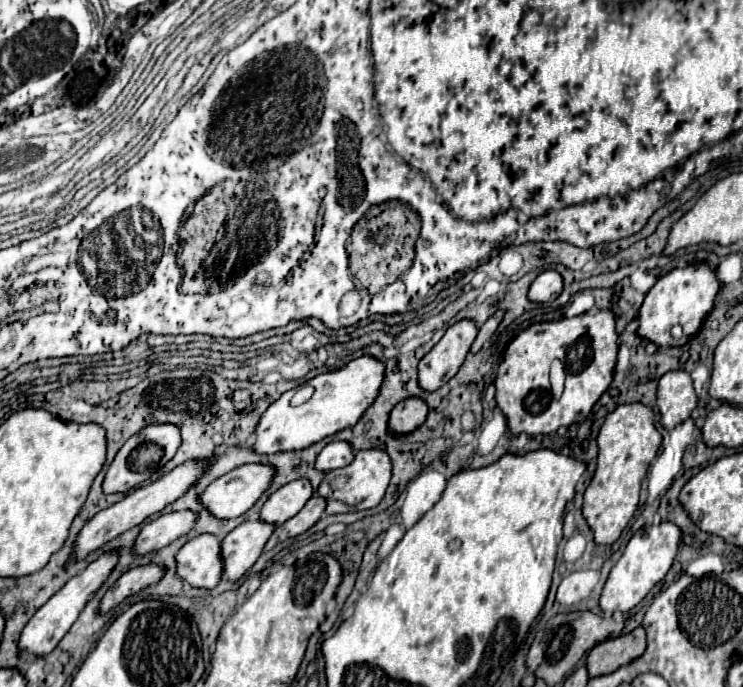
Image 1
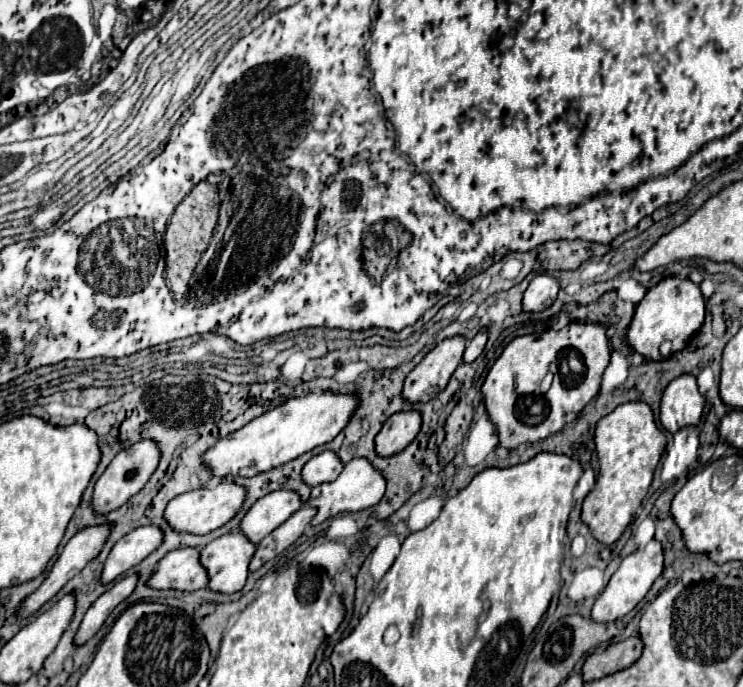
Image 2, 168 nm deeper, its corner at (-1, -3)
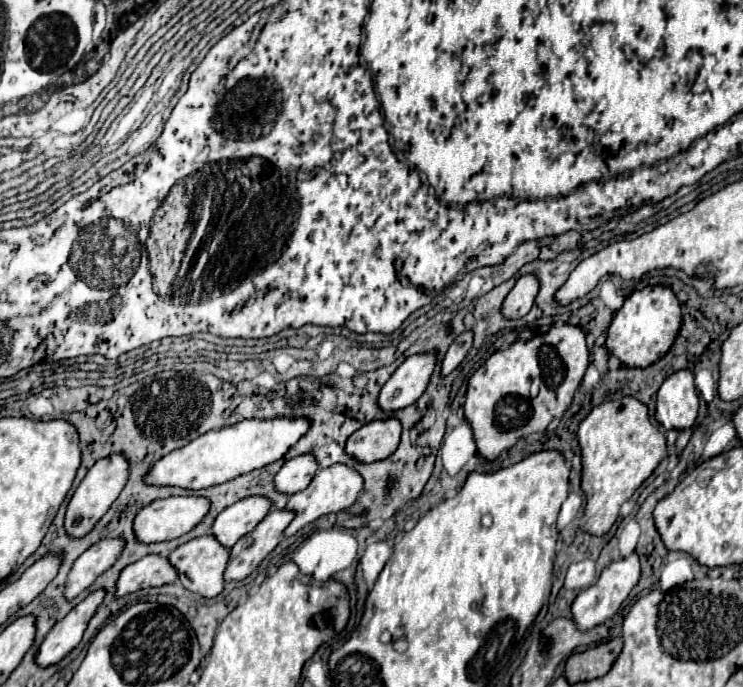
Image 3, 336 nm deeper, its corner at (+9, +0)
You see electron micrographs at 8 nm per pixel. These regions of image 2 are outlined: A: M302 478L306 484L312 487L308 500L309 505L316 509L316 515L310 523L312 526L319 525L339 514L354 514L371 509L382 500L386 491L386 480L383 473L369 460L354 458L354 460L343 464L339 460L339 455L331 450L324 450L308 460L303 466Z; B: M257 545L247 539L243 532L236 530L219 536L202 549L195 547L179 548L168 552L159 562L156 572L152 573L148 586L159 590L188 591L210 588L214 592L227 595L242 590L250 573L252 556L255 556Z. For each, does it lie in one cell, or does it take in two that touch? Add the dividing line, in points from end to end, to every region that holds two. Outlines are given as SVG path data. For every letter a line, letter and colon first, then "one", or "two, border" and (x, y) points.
A: two, border (344, 464), (334, 479), (318, 483), (312, 487)
B: two, border (201, 549), (199, 562), (206, 571), (208, 587)

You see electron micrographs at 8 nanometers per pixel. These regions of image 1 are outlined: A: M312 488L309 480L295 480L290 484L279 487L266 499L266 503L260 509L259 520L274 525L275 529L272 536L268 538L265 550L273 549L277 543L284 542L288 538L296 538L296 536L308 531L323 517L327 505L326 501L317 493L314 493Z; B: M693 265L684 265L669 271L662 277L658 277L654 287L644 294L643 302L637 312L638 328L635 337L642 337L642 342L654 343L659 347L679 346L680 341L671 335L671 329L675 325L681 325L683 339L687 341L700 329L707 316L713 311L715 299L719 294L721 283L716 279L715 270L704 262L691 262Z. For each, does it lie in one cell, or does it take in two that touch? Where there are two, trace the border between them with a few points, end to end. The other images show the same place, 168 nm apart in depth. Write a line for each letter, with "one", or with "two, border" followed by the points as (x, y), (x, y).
A: two, border (313, 492), (288, 520), (275, 526)
B: one

